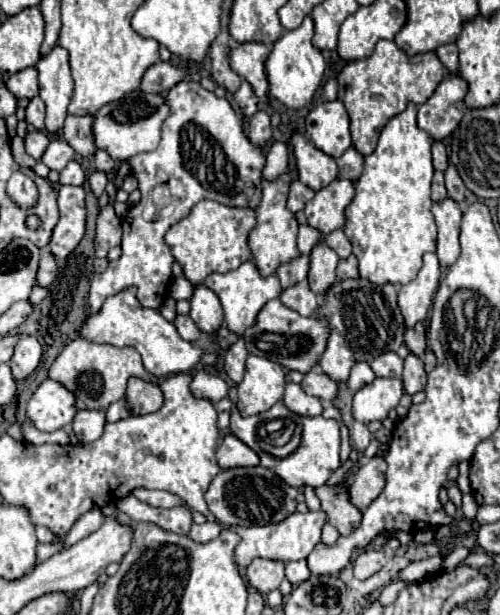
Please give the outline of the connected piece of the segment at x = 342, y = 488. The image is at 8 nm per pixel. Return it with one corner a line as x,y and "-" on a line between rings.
339,483
335,487
319,487
315,489
317,497
321,499
321,509
327,513
327,521
341,533
349,535
361,523
361,511
351,505
347,495
347,485

